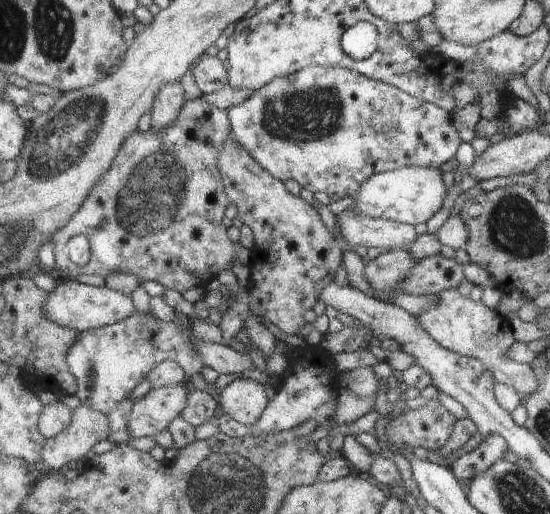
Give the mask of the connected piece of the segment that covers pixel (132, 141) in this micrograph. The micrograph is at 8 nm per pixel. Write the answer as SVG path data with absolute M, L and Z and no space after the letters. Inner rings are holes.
M202 98L196 100L186 100L185 105L180 112L180 115L174 120L174 123L163 128L154 128L153 126L145 132L136 130L132 135L126 138L122 144L118 155L113 161L112 167L99 179L94 189L91 191L90 197L83 203L82 208L75 216L72 216L72 221L69 221L62 229L59 237L54 240L54 255L56 259L56 268L58 274L66 279L72 277L80 277L80 275L102 275L107 278L113 273L131 273L141 281L157 281L166 289L179 291L181 294L191 290L192 288L200 288L206 286L209 281L216 279L224 269L232 269L232 259L236 259L240 264L248 266L249 249L244 249L237 242L230 241L228 237L228 223L226 220L226 209L231 204L230 198L227 197L225 185L223 182L223 174L219 168L219 157L224 149L226 140L231 131L231 121L229 110L223 110ZM74 235L84 235L90 242L90 261L86 265L76 265L70 255L66 243L68 239L72 239Z

